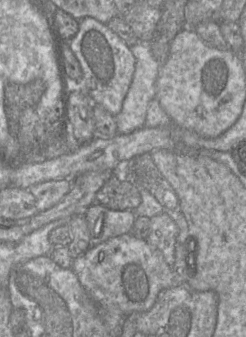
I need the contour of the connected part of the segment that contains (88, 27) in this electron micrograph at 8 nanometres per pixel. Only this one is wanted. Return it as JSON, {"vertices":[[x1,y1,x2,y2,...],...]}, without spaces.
{"vertices":[[92,17,79,20,78,32,69,40,69,46,82,71,82,77,78,82,65,80,70,93,73,89,80,89,113,116,119,114,135,70,135,57,130,48,106,24]]}

